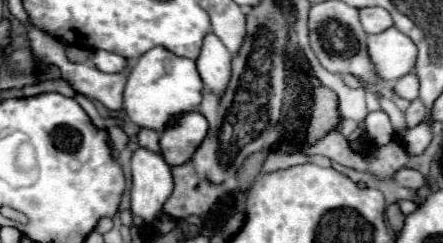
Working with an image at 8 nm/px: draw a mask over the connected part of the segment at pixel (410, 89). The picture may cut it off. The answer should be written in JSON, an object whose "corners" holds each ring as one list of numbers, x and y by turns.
{"corners":[[406,74,402,78,398,78,394,82,394,88,392,92,404,100,414,100,416,98,416,92,418,92,418,84,416,84,416,76,414,74]]}

